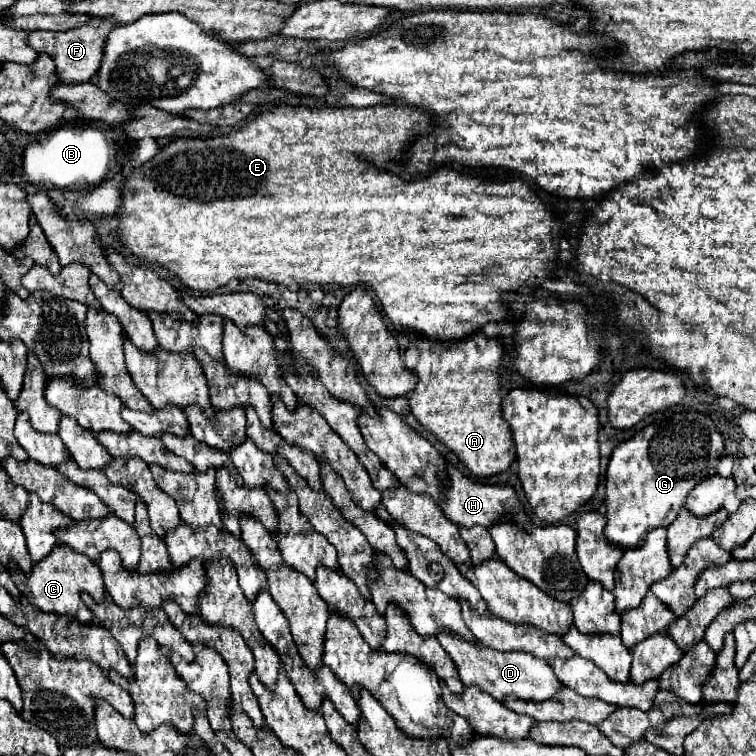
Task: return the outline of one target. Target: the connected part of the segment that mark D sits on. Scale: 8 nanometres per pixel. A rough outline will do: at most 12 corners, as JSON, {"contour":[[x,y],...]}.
{"contour":[[440,634],[464,686],[504,702],[544,702],[564,688],[532,654]]}

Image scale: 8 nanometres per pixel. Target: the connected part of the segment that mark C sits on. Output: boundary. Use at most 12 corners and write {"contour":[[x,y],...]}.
{"contour":[[56,546],[34,564],[24,596],[42,612],[82,626],[82,602],[108,600],[100,566]]}

